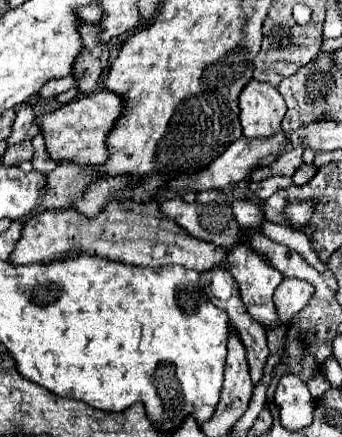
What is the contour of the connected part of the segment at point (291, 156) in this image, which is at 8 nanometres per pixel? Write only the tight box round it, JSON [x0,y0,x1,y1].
[251,148,303,180]

